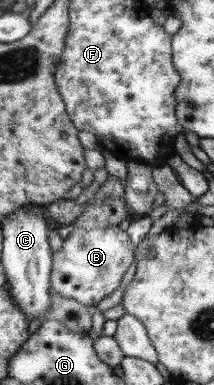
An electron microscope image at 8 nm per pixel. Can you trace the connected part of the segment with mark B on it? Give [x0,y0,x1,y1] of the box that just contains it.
[49,225,135,306]

